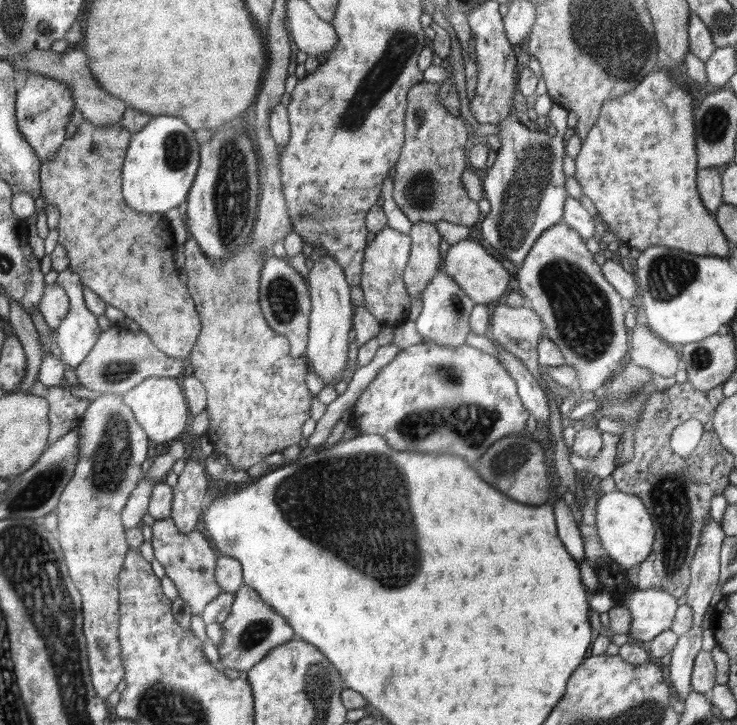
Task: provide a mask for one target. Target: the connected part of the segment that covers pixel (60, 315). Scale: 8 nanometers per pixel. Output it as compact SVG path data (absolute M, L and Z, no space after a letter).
M57 281L53 285L44 284L38 309L45 318L46 324L55 331L69 311L69 296Z

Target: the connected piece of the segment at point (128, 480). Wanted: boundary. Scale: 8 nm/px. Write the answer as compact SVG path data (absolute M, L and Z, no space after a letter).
M103 393L90 401L81 418L79 426L79 457L73 477L62 489L55 511L58 519L59 545L63 550L66 566L76 588L82 594L84 608L84 636L86 636L87 659L92 672L92 684L96 694L107 700L116 690L120 681L125 678L122 664L122 650L119 640L120 604L119 604L119 572L122 570L126 553L130 549L125 537L126 528L122 525L120 515L141 480L143 473L140 467L150 454L151 440L144 429L138 424L134 413L124 404L123 396L114 393Z

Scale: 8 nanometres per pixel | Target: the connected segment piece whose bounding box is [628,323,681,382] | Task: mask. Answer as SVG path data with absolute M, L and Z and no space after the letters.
M635 324L630 333L630 361L672 382L676 371L681 367L679 357L678 348L663 341L647 324Z

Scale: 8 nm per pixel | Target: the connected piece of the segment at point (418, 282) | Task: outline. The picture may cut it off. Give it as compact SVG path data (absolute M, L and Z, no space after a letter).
M417 222L412 225L410 254L403 272L403 281L409 297L421 296L430 284L441 262L441 235L434 223Z

